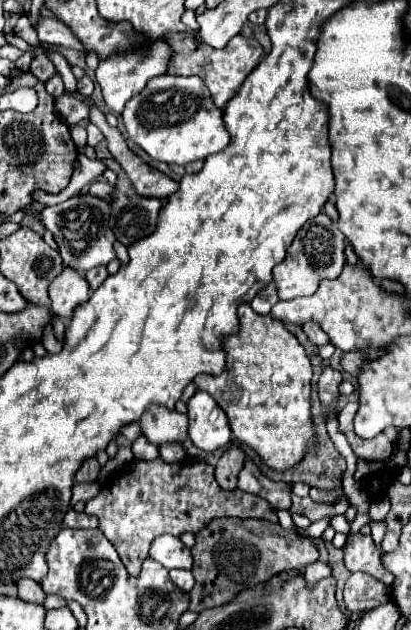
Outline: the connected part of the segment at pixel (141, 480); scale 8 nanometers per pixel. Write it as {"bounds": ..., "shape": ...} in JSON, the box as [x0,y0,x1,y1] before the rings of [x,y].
{"bounds":[85,459,277,577],"shape":[[[153,459],[153,461],[131,461],[121,473],[119,477],[103,487],[99,491],[99,495],[95,499],[91,499],[85,507],[87,515],[95,515],[99,519],[99,529],[103,531],[103,535],[113,543],[113,547],[117,549],[123,565],[127,567],[127,571],[137,577],[141,573],[141,563],[149,557],[149,545],[153,543],[155,537],[159,535],[181,535],[185,531],[201,531],[205,525],[209,525],[213,519],[217,517],[255,517],[255,519],[263,519],[263,521],[277,521],[277,515],[271,511],[269,503],[257,495],[245,493],[235,489],[235,493],[225,493],[213,475],[213,467],[207,463],[165,463],[163,459]]]}

